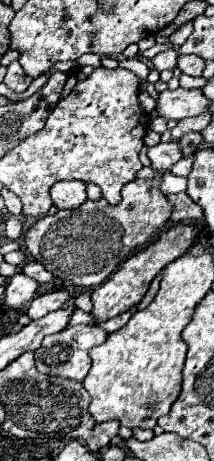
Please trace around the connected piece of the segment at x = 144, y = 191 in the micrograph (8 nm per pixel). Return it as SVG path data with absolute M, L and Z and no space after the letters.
M154 177L150 181L134 179L128 185L124 185L122 201L118 205L110 205L104 199L98 199L98 201L82 203L78 209L66 209L66 211L58 211L56 215L44 215L24 233L24 241L28 253L38 263L42 263L48 271L52 271L56 277L64 279L74 287L94 289L100 283L104 283L120 267L120 263L134 253L134 249L148 245L148 241L156 237L156 233L166 225L170 213L172 213L172 205L168 203L166 195L160 191L160 177Z

